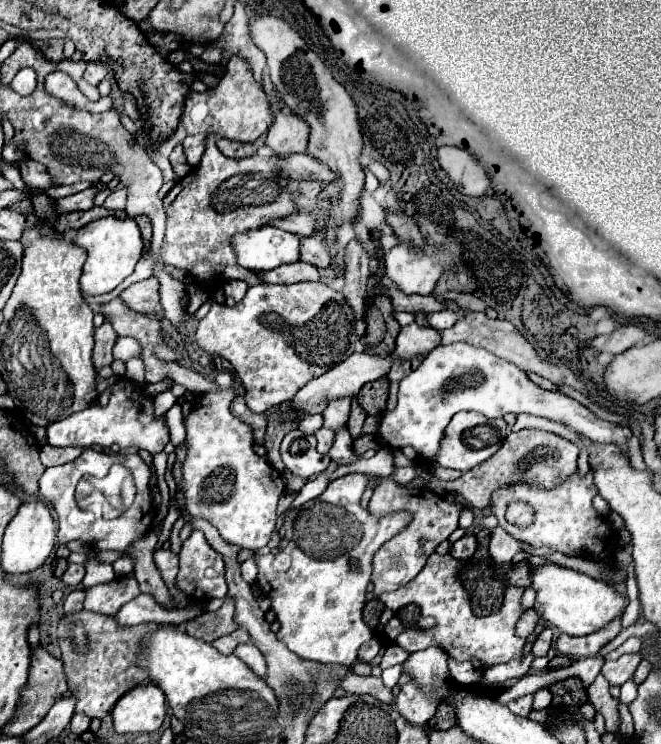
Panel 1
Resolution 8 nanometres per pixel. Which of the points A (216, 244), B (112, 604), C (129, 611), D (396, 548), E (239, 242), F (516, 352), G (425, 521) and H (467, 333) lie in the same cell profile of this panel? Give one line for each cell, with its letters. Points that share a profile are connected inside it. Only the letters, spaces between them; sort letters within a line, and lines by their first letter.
A
B
C
D G
E
F H

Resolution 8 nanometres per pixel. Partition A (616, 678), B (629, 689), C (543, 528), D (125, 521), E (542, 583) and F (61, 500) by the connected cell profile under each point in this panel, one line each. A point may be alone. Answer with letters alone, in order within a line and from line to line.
A
B
C
D F
E

